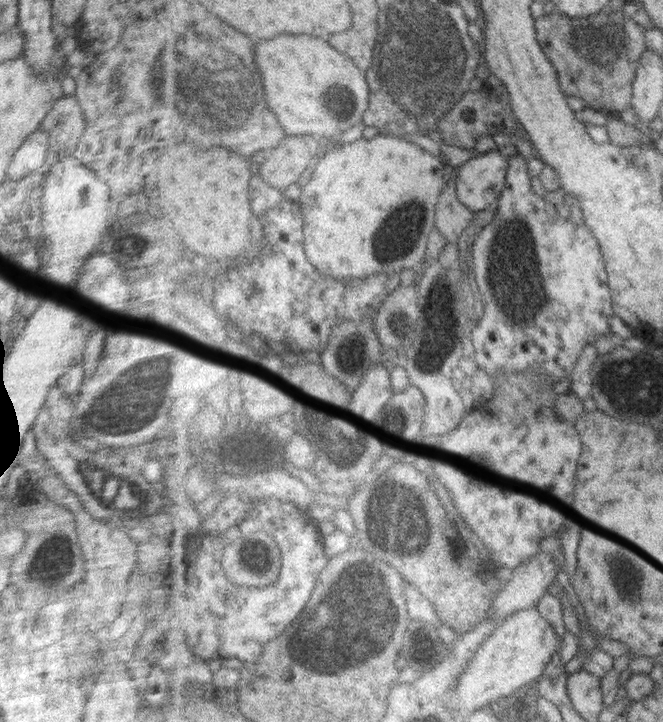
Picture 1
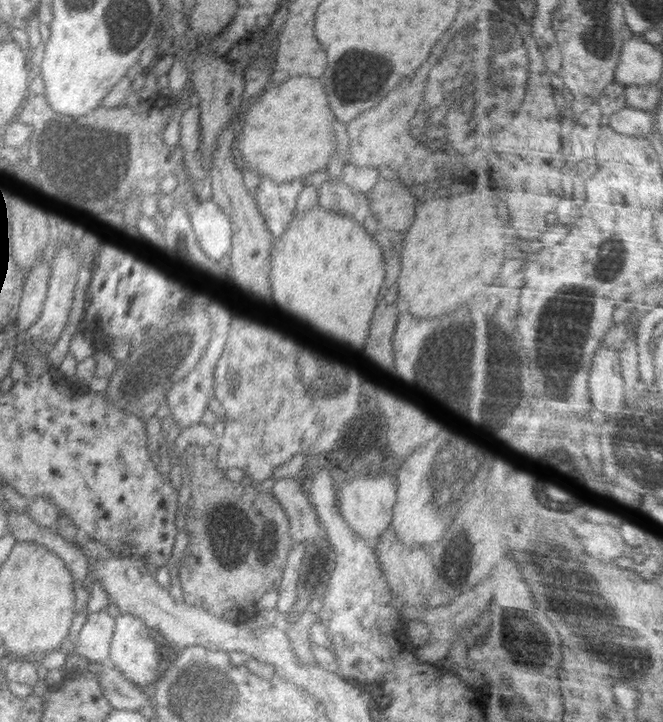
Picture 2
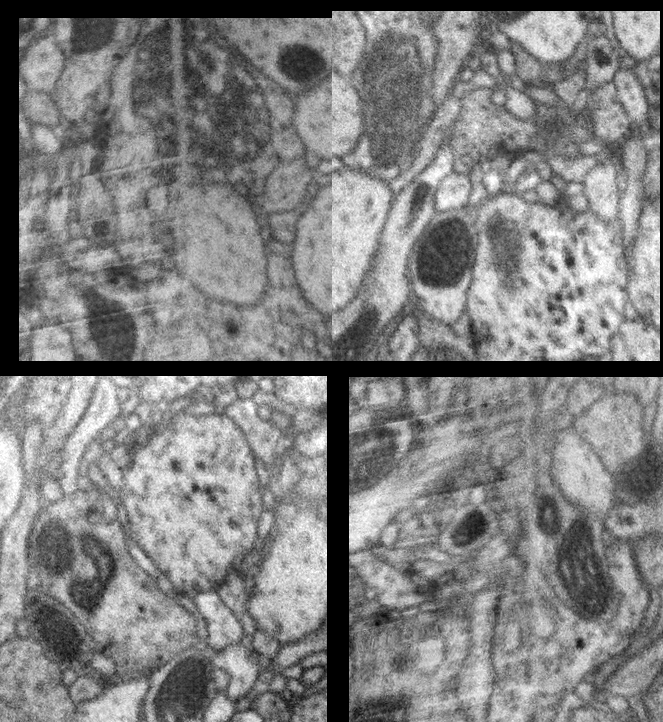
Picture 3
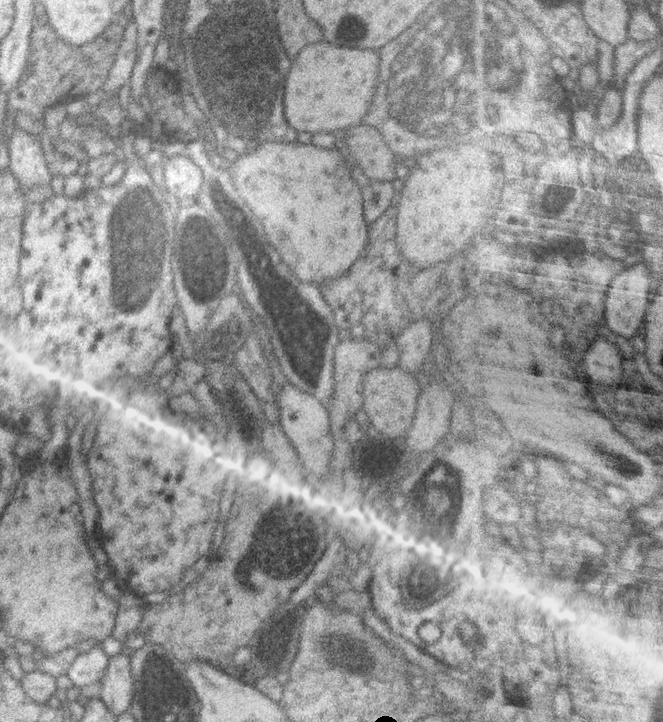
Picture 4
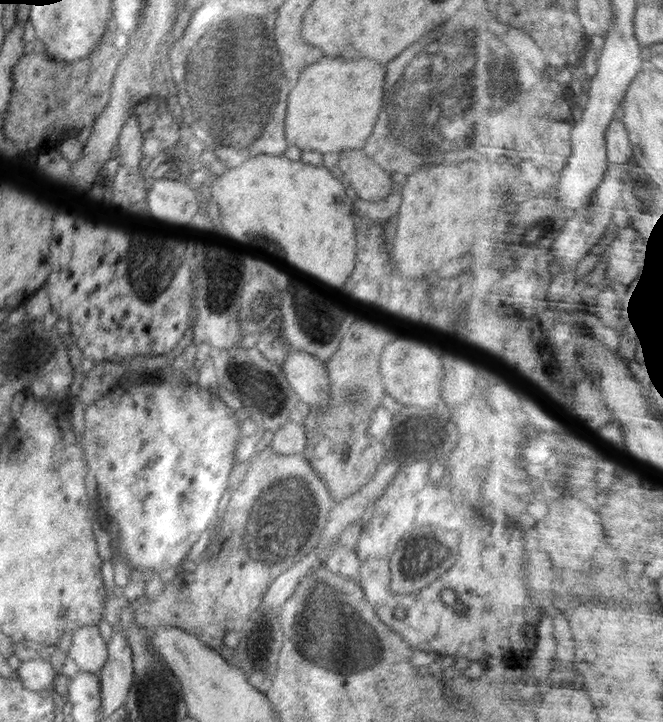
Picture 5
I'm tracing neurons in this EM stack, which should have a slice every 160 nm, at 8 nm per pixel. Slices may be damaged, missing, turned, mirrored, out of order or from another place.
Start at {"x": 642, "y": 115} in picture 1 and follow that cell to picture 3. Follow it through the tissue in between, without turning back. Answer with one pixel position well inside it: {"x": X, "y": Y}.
{"x": 600, "y": 187}

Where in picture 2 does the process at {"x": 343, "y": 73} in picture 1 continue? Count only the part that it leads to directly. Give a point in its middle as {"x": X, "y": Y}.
{"x": 288, "y": 132}

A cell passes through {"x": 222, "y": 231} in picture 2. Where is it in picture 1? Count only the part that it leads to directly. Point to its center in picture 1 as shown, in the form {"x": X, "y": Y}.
{"x": 479, "y": 182}

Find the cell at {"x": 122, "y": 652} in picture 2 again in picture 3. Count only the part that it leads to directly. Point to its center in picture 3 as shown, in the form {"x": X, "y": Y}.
{"x": 220, "y": 711}

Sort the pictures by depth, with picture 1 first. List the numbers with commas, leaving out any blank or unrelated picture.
1, 5, 4, 3, 2

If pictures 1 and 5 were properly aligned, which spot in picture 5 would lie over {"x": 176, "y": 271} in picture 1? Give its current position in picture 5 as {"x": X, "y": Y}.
{"x": 466, "y": 271}

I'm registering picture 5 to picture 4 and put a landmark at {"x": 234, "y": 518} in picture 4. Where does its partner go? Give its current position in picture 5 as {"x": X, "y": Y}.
{"x": 232, "y": 496}

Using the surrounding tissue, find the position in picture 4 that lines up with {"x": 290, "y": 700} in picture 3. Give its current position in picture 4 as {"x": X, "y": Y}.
{"x": 60, "y": 705}

